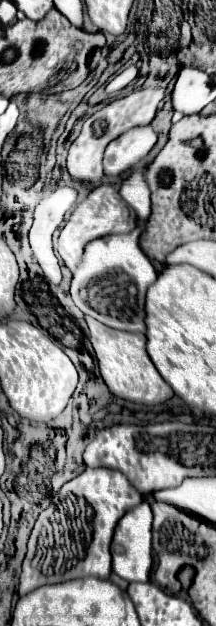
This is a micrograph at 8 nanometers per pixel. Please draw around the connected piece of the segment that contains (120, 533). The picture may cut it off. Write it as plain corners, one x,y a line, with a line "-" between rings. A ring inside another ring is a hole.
148,501
128,511
116,525
112,541
112,571
126,581
148,581
152,569
152,509

